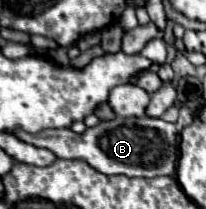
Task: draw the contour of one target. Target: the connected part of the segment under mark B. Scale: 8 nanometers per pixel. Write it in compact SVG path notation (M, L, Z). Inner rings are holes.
M114 118L100 122L94 128L86 128L84 134L76 134L70 128L50 128L38 134L26 134L22 130L16 136L38 148L54 152L58 158L66 160L84 160L94 170L102 174L122 174L134 178L156 178L156 176L174 176L178 160L178 134L182 130L182 120L176 124L164 122L160 118Z

